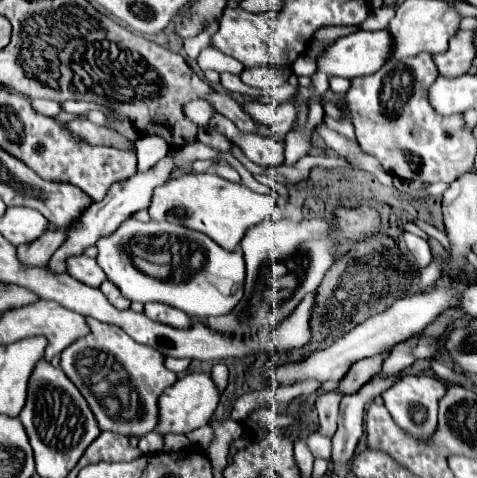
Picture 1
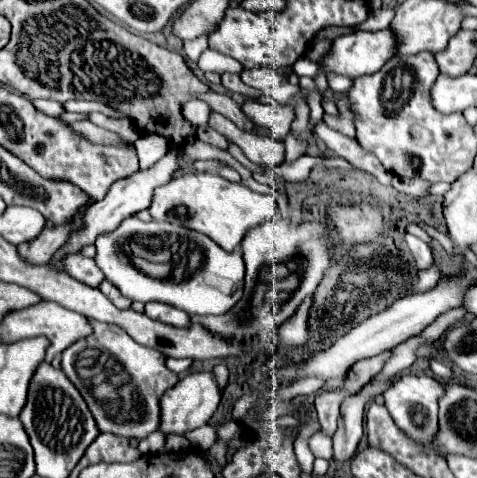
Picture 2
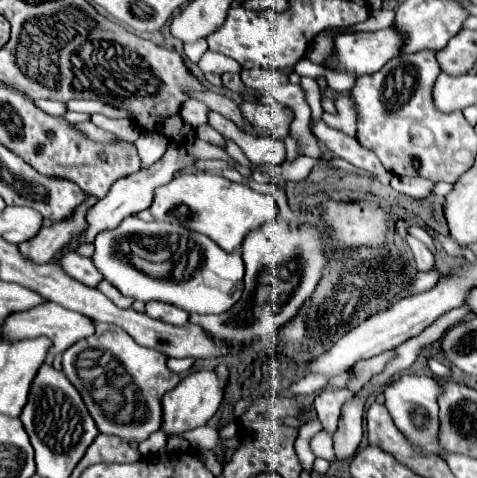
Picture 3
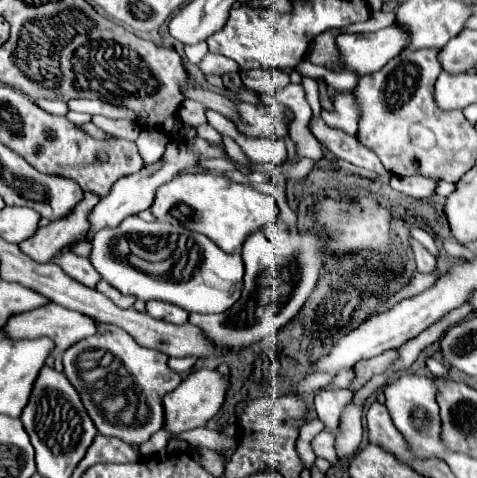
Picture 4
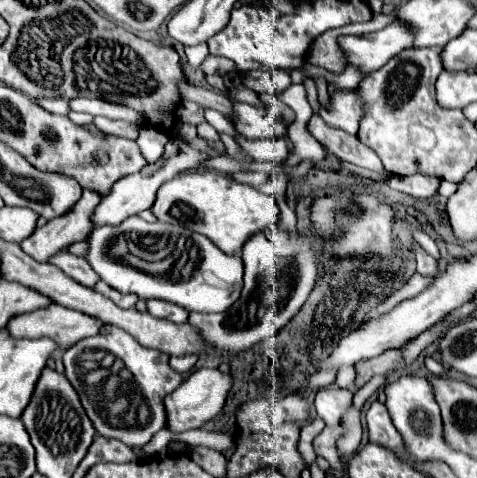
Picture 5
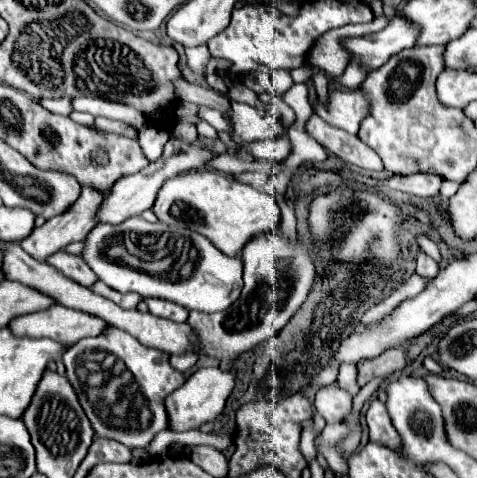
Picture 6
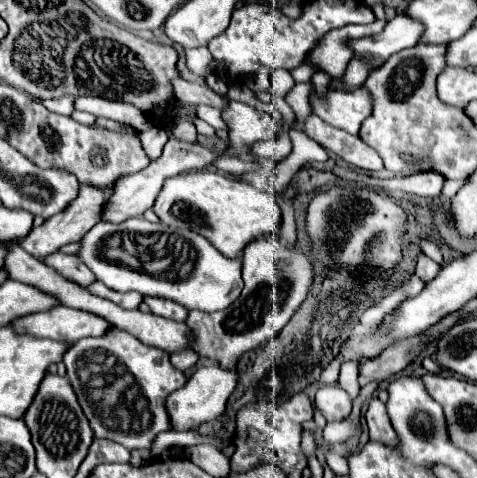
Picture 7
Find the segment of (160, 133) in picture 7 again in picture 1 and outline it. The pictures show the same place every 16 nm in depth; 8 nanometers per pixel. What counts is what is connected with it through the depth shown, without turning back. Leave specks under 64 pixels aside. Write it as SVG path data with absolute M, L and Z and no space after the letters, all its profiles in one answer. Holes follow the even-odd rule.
M140 136L136 140L136 154L138 154L138 170L148 170L156 160L162 160L164 152L168 152L168 142L160 136Z

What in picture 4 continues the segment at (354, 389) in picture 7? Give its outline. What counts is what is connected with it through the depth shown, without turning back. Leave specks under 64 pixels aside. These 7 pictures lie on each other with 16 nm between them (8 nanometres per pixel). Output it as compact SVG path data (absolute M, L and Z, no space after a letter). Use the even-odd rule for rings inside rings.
M344 368L344 372L342 372L342 374L338 374L333 378L332 382L330 383L330 386L338 386L338 388L350 388L352 376L354 376L352 368Z

